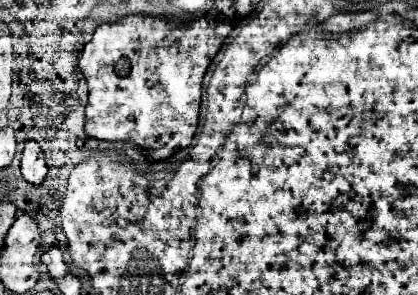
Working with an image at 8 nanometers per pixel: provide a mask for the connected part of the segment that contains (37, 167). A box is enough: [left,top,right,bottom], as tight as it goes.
[20,141,48,185]

